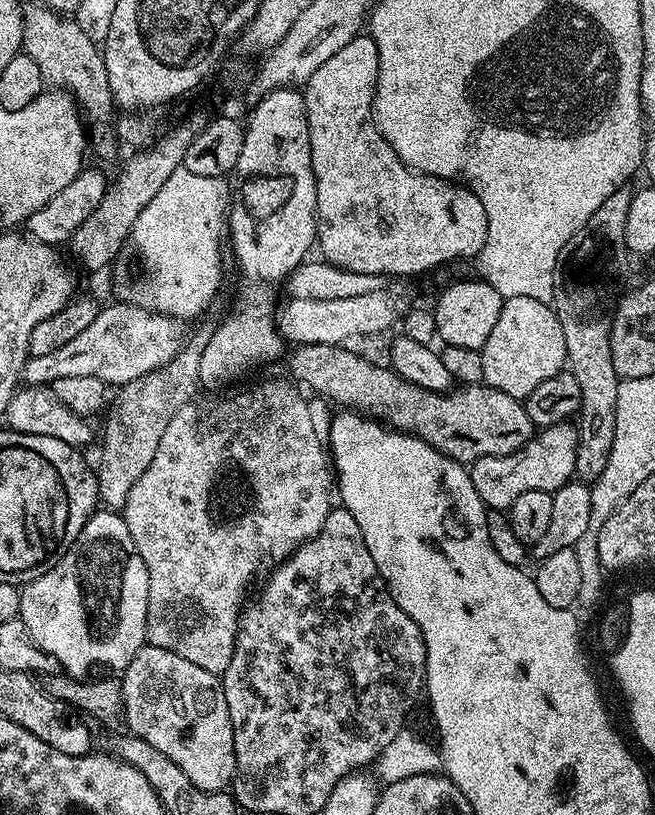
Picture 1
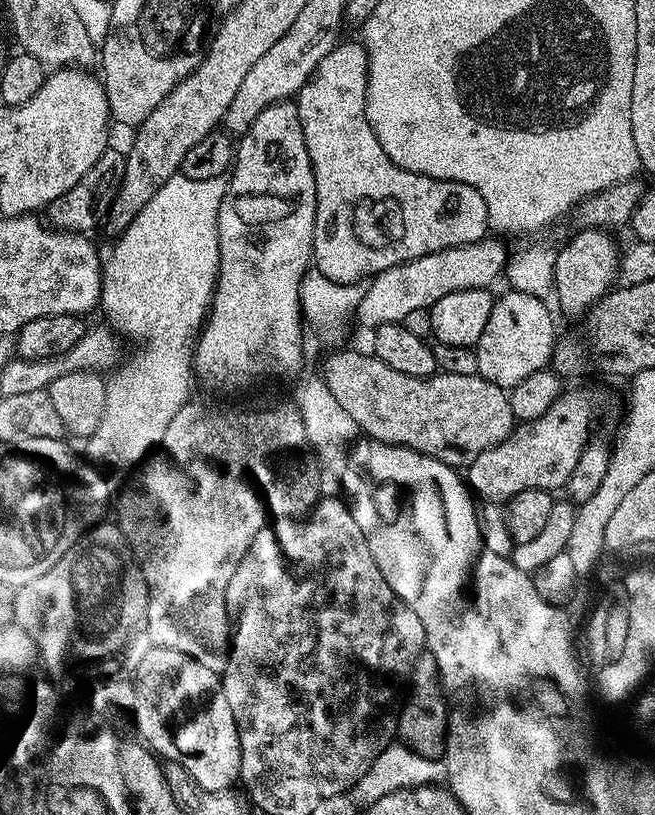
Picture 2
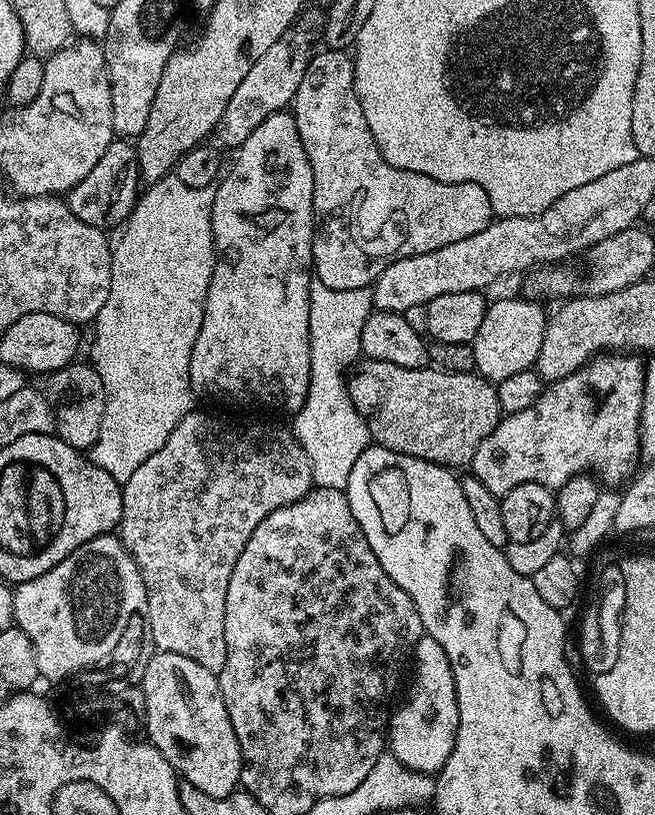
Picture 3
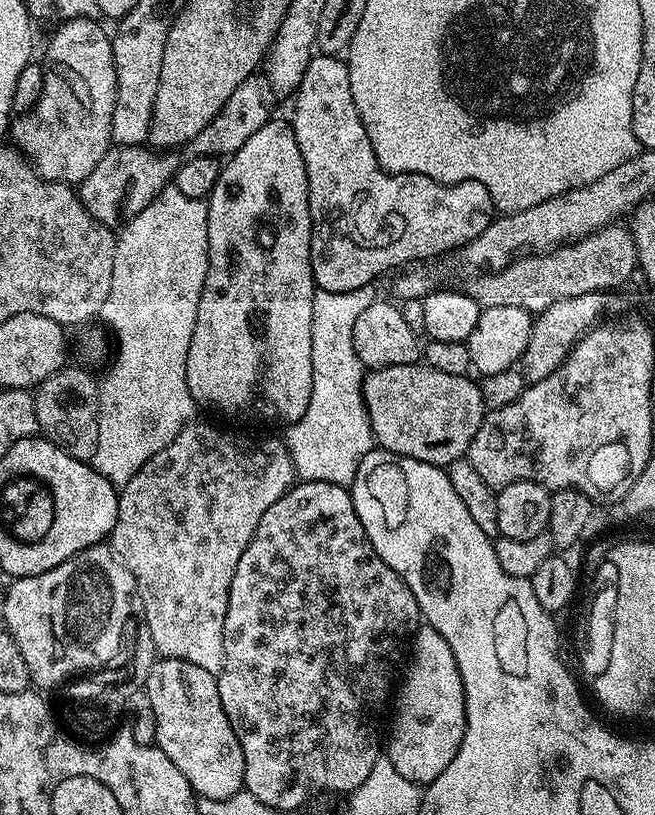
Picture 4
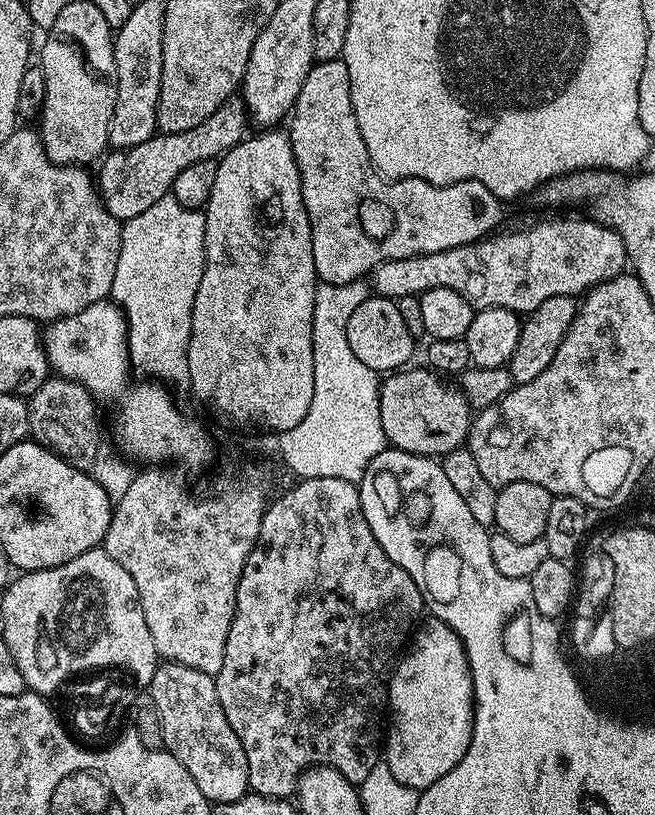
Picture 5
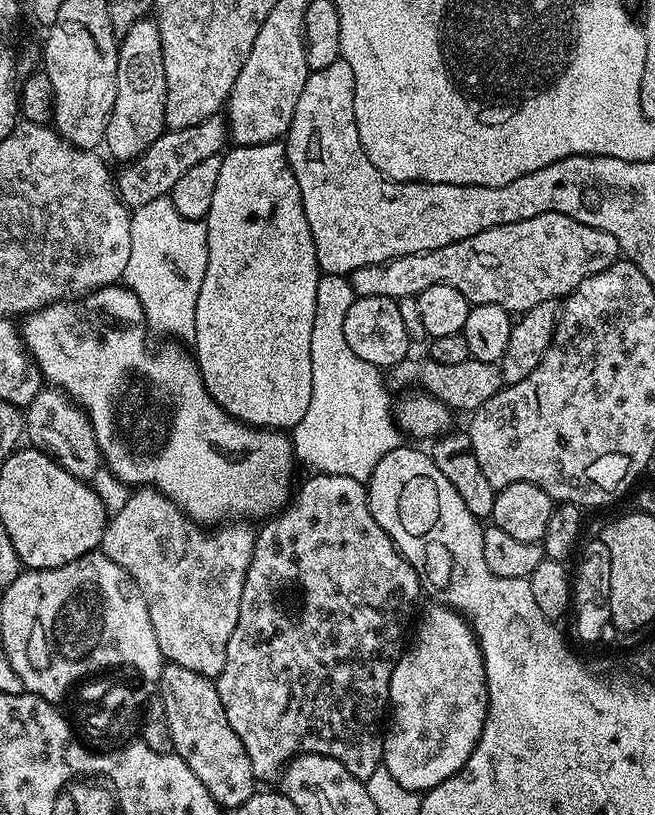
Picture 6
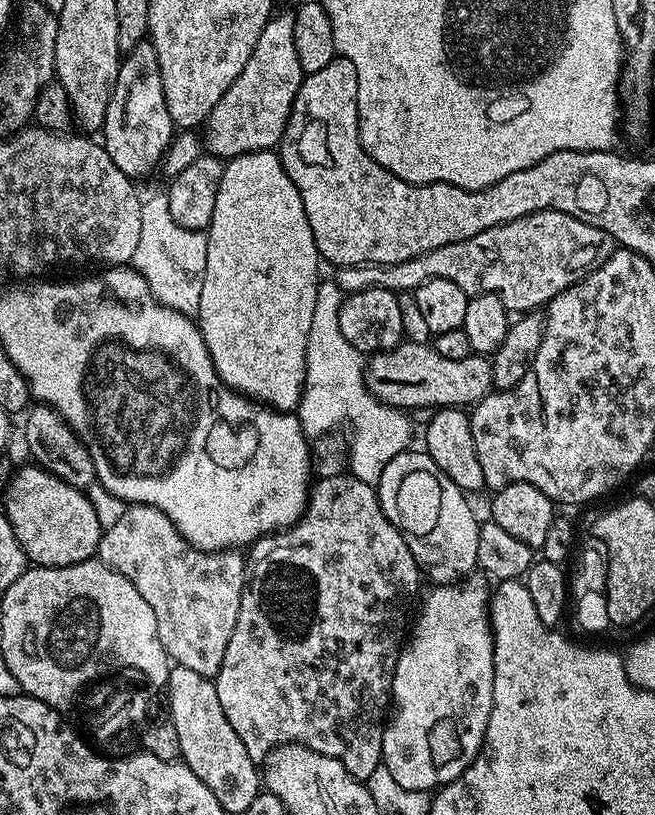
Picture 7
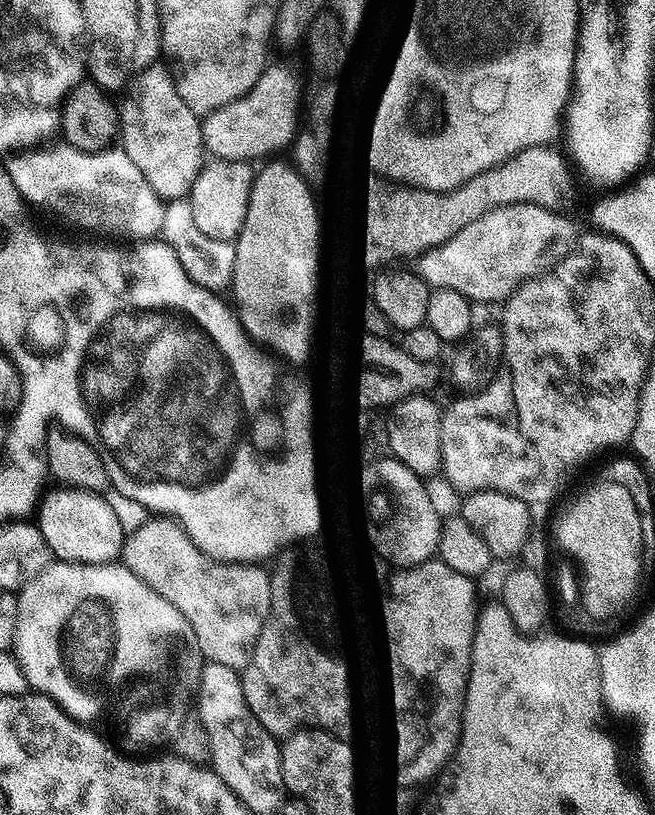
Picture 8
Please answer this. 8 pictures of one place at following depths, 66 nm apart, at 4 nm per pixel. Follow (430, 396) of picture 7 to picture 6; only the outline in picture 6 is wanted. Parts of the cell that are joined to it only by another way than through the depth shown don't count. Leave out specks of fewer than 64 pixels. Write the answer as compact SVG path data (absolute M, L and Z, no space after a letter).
M407 358L392 366L390 374L392 374L393 386L402 388L401 390L419 386L434 399L441 400L444 404L447 404L450 409L457 410L457 408L461 408L465 414L471 414L486 402L490 402L490 398L505 387L504 376L500 373L499 364L491 364L490 362L482 362L471 358L460 365L442 365L441 362L436 362L429 358L425 359L424 362L425 364L419 364L413 358Z

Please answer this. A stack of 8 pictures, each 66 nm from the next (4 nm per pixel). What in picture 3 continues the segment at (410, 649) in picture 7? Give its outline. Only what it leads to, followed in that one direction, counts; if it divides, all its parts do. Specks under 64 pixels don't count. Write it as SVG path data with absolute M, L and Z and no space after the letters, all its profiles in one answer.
M425 634L411 654L410 672L411 668L413 676L408 697L400 705L397 703L388 717L386 748L402 766L438 774L442 766L446 766L446 758L450 758L458 734L458 702L450 658L446 658L446 650L442 650L432 636Z

